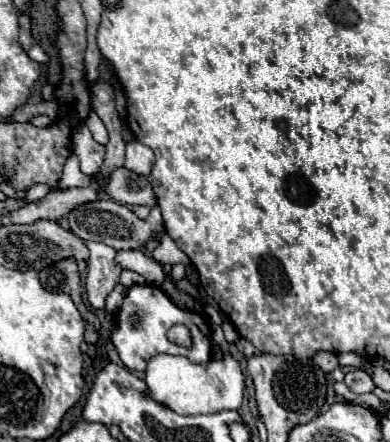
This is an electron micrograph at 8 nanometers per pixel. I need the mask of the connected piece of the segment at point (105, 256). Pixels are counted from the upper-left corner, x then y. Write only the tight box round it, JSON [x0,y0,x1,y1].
[86,242,122,308]

